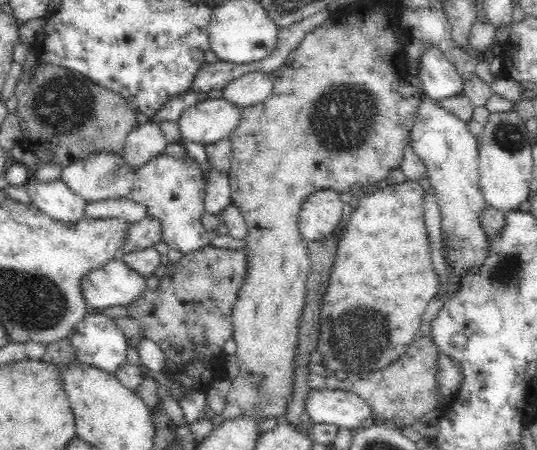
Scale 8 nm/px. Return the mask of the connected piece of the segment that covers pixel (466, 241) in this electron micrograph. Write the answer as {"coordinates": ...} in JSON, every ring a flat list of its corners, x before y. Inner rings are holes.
{"coordinates":[[422,96,408,142,426,165,426,174,439,204,446,266,450,266,452,274,459,279,469,271,480,271,489,256,489,236,480,225,480,214,489,204,479,185,478,138,471,133,466,121,450,114,434,99]]}

